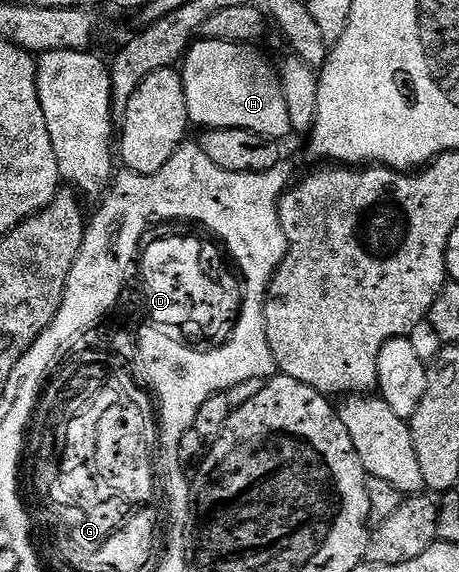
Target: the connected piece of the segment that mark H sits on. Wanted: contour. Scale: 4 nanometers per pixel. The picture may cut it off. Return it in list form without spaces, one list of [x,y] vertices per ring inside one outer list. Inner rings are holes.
[[[201,38],[185,51],[179,73],[187,96],[189,121],[194,127],[201,126],[205,130],[239,128],[274,140],[290,137],[291,120],[280,73],[257,48],[244,42]]]

